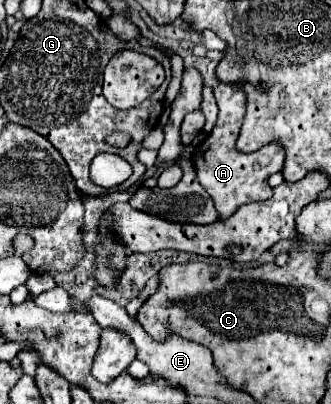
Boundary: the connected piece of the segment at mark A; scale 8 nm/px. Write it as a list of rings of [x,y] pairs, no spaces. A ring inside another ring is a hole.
[[[222,83],[214,89],[214,97],[220,107],[218,121],[216,121],[214,129],[210,131],[210,135],[192,153],[192,163],[196,167],[196,177],[198,177],[200,185],[208,191],[208,195],[212,197],[212,201],[216,205],[218,221],[224,221],[244,203],[270,199],[272,187],[268,185],[268,177],[276,171],[282,171],[284,155],[282,155],[282,147],[278,147],[276,143],[270,143],[248,155],[236,151],[234,143],[236,143],[236,137],[240,133],[240,125],[242,125],[242,119],[246,113],[246,97],[244,97],[242,89],[222,85]]]

